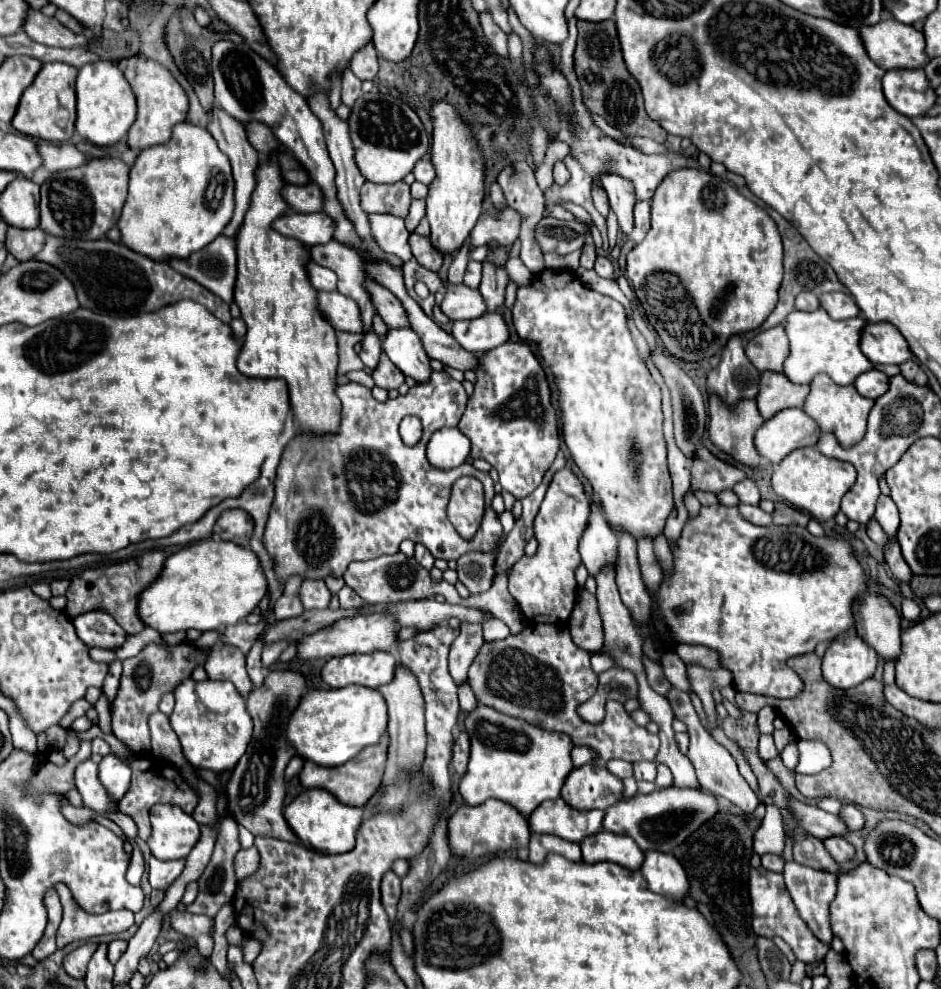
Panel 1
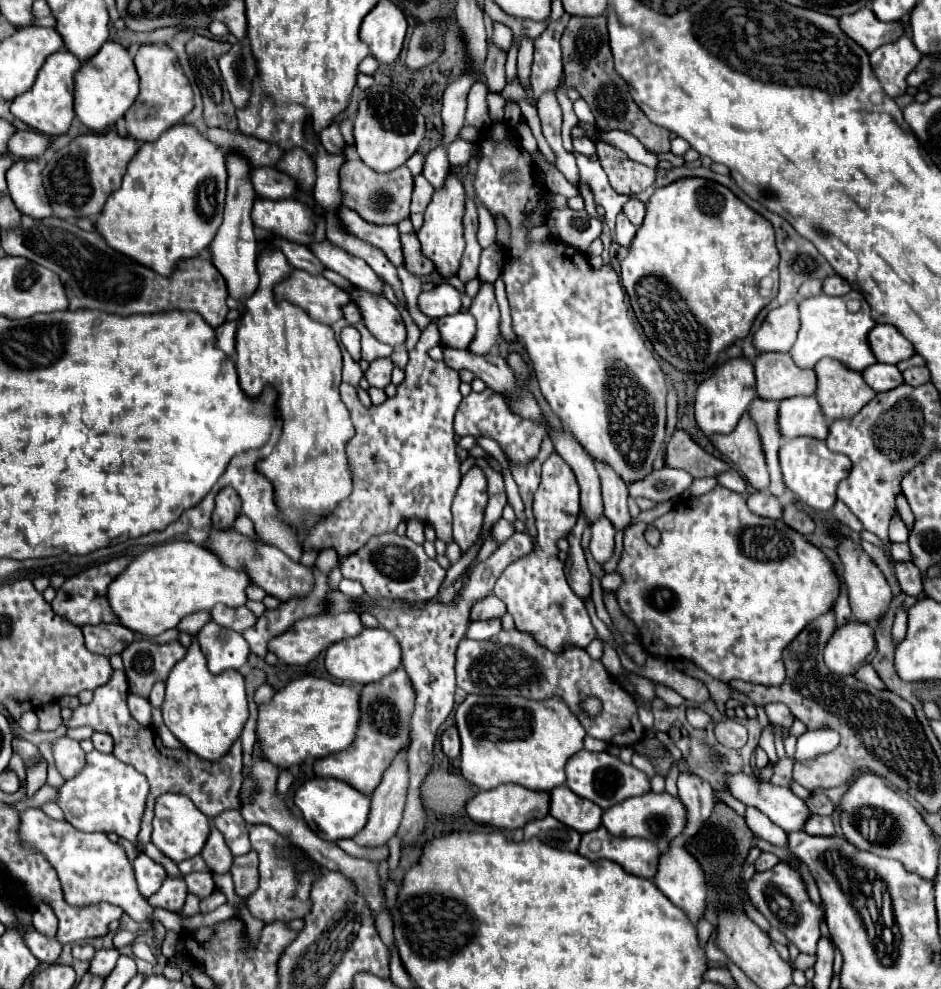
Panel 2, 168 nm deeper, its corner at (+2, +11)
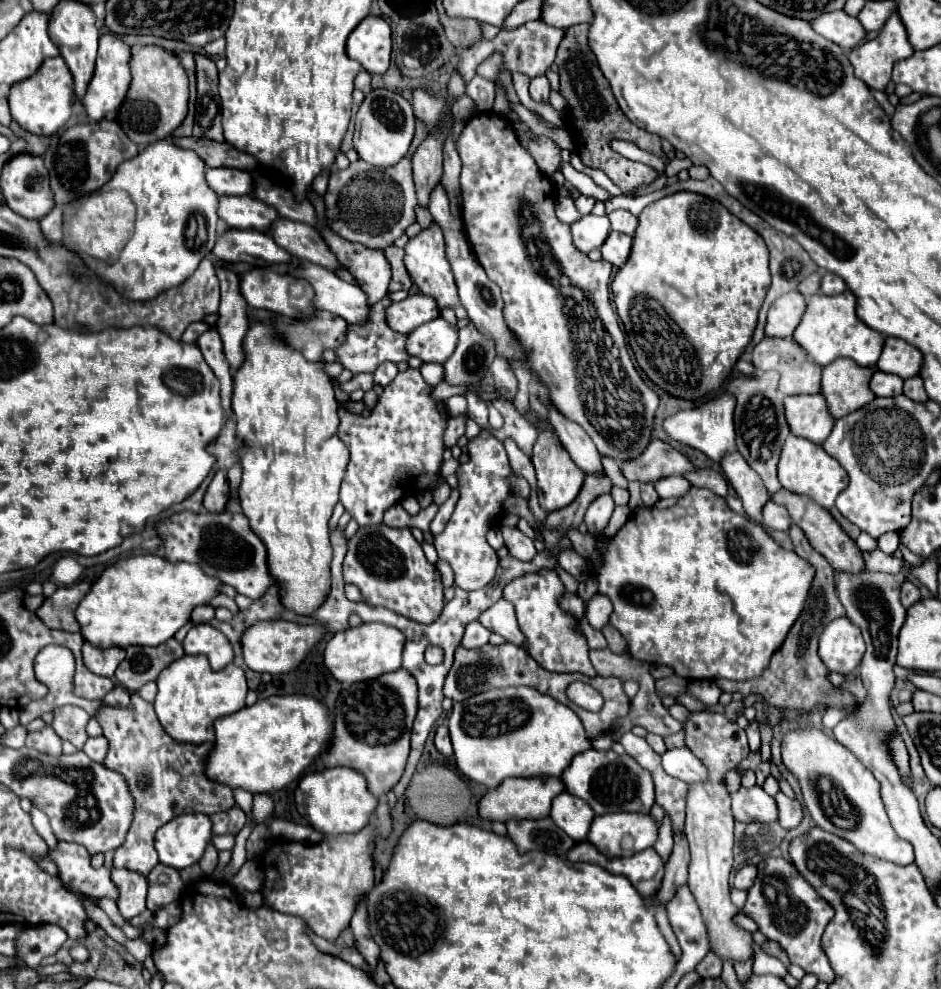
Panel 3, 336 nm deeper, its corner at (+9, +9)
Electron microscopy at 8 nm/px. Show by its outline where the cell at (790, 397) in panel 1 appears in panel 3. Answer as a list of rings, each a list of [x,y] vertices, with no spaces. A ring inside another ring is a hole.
[[[765,336],[753,348],[751,360],[753,360],[753,366],[759,370],[777,370],[781,374],[779,390],[783,394],[817,394],[817,392],[821,392],[821,366],[809,358],[809,354],[793,340],[793,336],[787,336],[787,338]]]

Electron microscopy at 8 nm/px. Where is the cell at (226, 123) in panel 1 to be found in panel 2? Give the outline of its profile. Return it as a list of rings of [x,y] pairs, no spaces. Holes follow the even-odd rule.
[[[230,152],[226,156],[226,168],[228,168],[228,192],[226,192],[224,222],[218,228],[218,232],[210,244],[210,252],[212,252],[214,266],[226,280],[230,296],[240,300],[240,298],[250,296],[258,286],[258,272],[256,272],[258,240],[254,234],[252,218],[250,218],[252,206],[254,206],[254,200],[258,194],[256,194],[256,190],[252,190],[252,182],[250,182],[252,164],[248,162],[246,156],[240,156],[238,152]]]

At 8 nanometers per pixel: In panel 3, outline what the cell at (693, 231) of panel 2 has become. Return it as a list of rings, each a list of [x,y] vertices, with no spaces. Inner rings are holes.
[[[677,192],[673,196],[665,196],[665,200],[657,200],[657,204],[651,204],[649,208],[645,208],[639,216],[639,226],[637,232],[633,236],[633,248],[631,248],[631,256],[627,260],[627,264],[615,274],[611,290],[613,290],[613,300],[615,300],[615,308],[617,314],[625,326],[627,338],[629,338],[629,346],[635,354],[635,360],[639,364],[639,368],[645,372],[645,376],[659,386],[661,390],[665,390],[669,396],[675,398],[683,398],[683,400],[701,400],[707,394],[713,394],[715,390],[719,390],[723,386],[723,382],[727,380],[727,376],[733,372],[735,362],[739,360],[739,356],[745,352],[745,348],[749,346],[755,326],[757,326],[757,314],[761,310],[761,304],[765,300],[765,294],[769,290],[771,284],[771,274],[769,274],[769,252],[765,248],[765,242],[761,240],[761,236],[751,230],[747,224],[743,224],[739,218],[735,218],[723,204],[719,204],[713,198],[707,198],[703,194],[693,194],[693,192]]]

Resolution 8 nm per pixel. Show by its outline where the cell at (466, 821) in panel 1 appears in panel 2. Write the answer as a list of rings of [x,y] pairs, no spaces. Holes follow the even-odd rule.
[[[512,784],[498,786],[496,790],[478,792],[472,800],[468,800],[466,812],[468,812],[468,818],[476,824],[516,830],[516,828],[526,826],[530,820],[544,818],[548,814],[548,794],[528,792],[528,790],[524,790],[524,786],[512,786]]]

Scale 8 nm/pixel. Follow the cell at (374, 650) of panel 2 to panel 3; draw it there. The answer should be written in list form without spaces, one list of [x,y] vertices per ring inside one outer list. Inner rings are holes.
[[[367,622],[357,628],[341,630],[327,642],[325,666],[339,682],[349,682],[349,684],[363,682],[399,670],[403,646],[405,646],[405,636],[397,628],[381,622]]]

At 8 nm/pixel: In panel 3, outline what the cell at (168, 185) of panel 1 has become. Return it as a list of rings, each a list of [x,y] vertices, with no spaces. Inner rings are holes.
[[[167,140],[147,146],[133,160],[119,164],[113,178],[97,192],[85,194],[64,205],[66,215],[63,220],[62,245],[79,254],[87,266],[96,270],[105,284],[111,284],[127,300],[151,300],[165,290],[181,286],[197,270],[199,262],[213,250],[213,240],[217,236],[217,194],[209,188],[209,184],[205,184],[205,170],[205,162],[193,150],[177,148]]]

